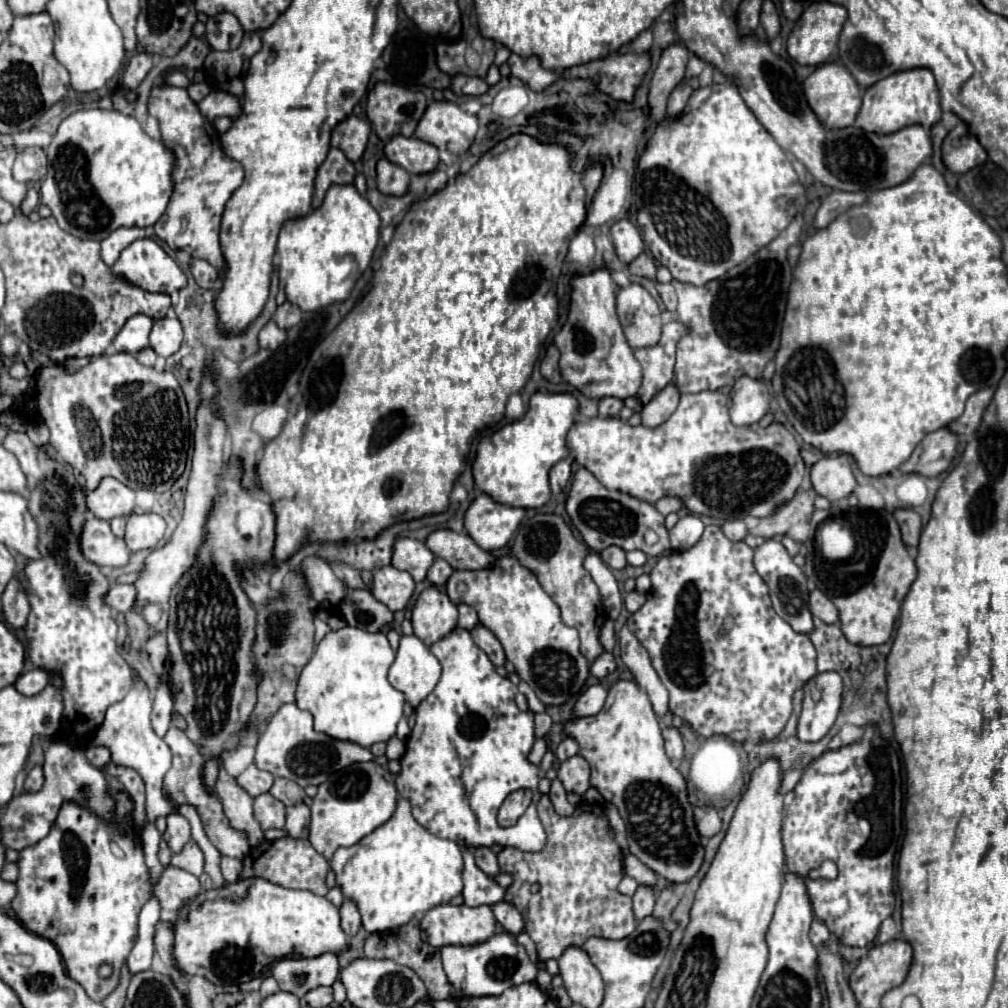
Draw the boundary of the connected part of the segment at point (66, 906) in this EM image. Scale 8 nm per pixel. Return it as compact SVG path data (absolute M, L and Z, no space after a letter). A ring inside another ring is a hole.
M66 803L50 835L36 845L30 845L18 855L20 875L16 879L16 897L10 903L14 917L32 933L52 941L62 955L68 975L80 983L94 1001L104 1001L120 981L120 969L126 963L130 949L136 943L136 925L140 909L152 899L154 887L150 883L150 869L138 839L122 835L120 825L108 825L94 819L82 807ZM110 963L114 973L108 979L98 977L98 965Z

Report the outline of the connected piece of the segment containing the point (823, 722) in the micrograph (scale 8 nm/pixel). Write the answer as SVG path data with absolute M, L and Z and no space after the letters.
M834 671L818 673L804 685L804 703L798 721L798 739L820 741L836 721L842 703L842 677Z

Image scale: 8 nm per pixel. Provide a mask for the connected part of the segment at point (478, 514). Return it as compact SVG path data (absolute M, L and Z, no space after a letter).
M480 493L464 515L466 533L484 549L502 549L524 517L524 509L506 507Z

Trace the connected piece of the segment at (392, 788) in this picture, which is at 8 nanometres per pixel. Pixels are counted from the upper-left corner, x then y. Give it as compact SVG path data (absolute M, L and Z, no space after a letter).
M376 761L354 763L328 777L318 785L318 793L312 799L312 821L310 837L312 847L326 859L334 855L338 847L352 847L362 837L372 833L376 827L384 825L396 807L396 785L394 775Z

